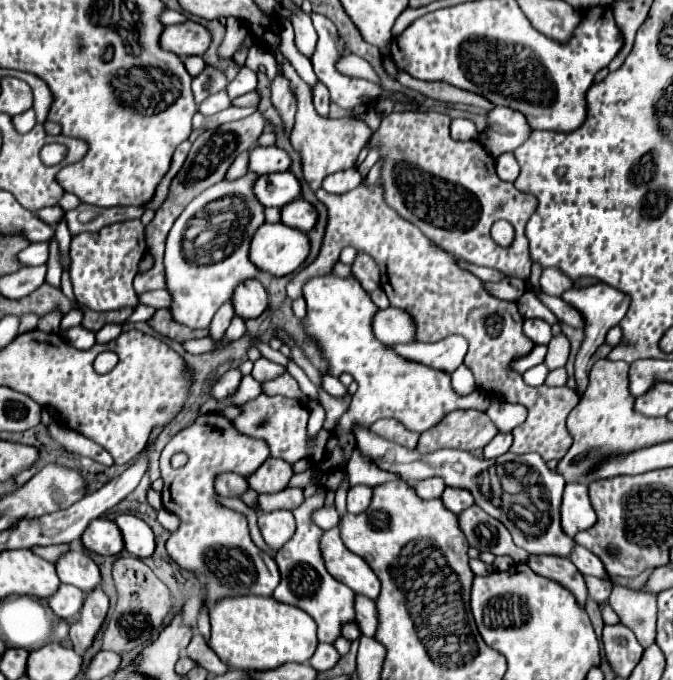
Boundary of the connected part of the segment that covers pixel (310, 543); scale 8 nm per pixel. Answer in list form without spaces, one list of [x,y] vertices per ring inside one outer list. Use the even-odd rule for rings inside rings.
[[[325,493],[313,494],[305,498],[305,502],[293,510],[295,514],[295,534],[293,538],[275,554],[275,562],[281,570],[281,584],[275,588],[273,598],[291,606],[297,606],[305,610],[317,624],[317,638],[319,642],[333,644],[339,638],[339,626],[343,622],[353,622],[353,590],[347,590],[341,582],[331,578],[327,574],[327,568],[323,566],[323,560],[319,558],[319,530],[317,526],[311,526],[311,510],[323,506]]]

